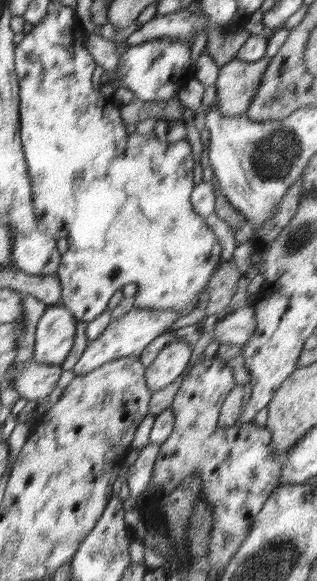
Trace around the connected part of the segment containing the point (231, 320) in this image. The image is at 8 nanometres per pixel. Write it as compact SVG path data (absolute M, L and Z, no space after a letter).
M242 304L230 311L224 320L218 323L216 329L220 333L220 343L236 346L243 353L243 345L248 341L251 333L255 330L255 310L251 306Z

